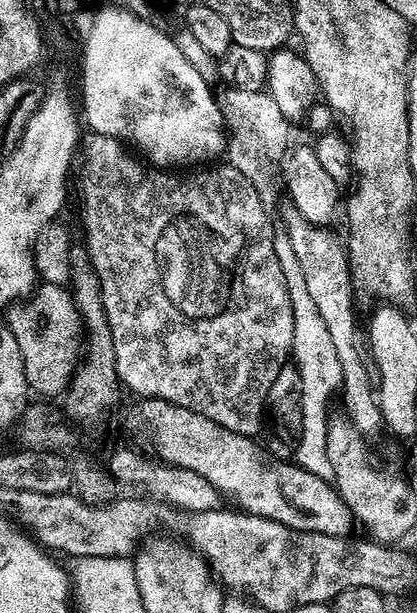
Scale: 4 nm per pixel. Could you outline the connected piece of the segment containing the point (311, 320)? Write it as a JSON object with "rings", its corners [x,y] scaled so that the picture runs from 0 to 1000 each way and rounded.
{"rings":[[[664,378],[657,385],[657,409],[664,424],[674,431],[674,440],[683,449],[686,470],[693,475],[695,496],[703,498],[703,564],[698,584],[717,607],[722,620],[719,672],[722,698],[719,708],[707,718],[710,759],[731,763],[772,781],[796,785],[796,759],[787,744],[787,692],[784,656],[794,643],[815,635],[823,625],[818,613],[818,594],[808,582],[808,571],[799,555],[791,553],[789,535],[770,517],[763,501],[743,486],[734,471],[731,450],[724,449],[722,431],[712,429],[705,416],[703,398],[683,378]]]}

